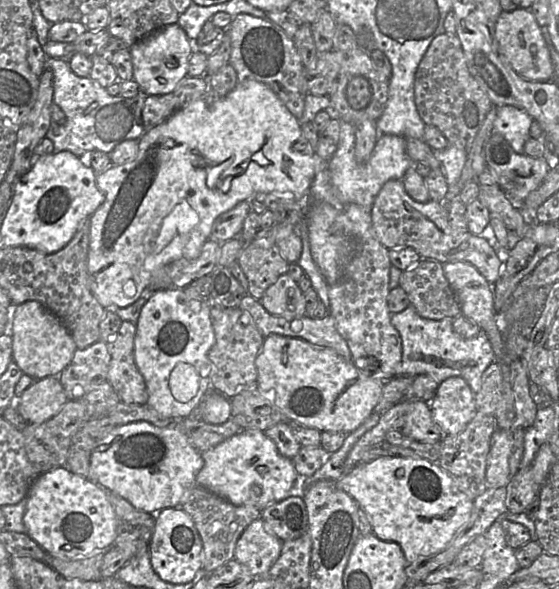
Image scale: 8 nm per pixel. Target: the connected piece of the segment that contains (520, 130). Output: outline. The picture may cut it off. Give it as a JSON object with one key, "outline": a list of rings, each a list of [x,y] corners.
{"outline":[[[512,105],[497,107],[493,132],[502,135],[517,154],[524,154],[524,144],[530,138],[533,118],[524,110]]]}

